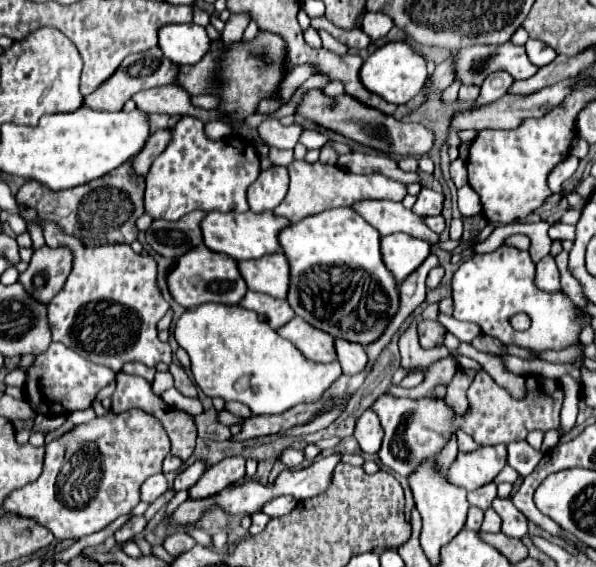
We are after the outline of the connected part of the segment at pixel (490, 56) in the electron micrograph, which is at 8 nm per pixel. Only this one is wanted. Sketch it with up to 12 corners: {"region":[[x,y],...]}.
{"region":[[469,46],[455,54],[455,80],[481,86],[493,72],[515,80],[537,68],[525,46]]}

